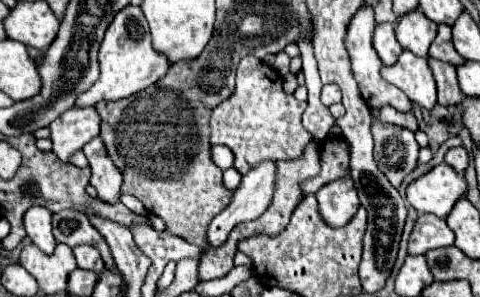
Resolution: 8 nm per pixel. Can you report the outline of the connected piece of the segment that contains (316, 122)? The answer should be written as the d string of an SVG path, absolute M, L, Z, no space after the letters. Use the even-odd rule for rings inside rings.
M300 38L298 42L300 54L302 54L302 72L306 76L306 88L308 88L308 108L302 116L304 128L314 136L314 140L322 140L328 136L328 130L336 124L336 118L330 114L328 106L320 104L320 76L316 68L316 58L312 52L312 44L308 38Z

